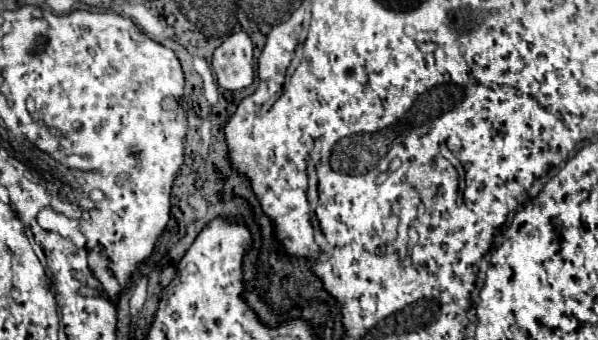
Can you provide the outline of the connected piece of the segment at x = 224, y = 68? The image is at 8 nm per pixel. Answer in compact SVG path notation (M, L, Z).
M232 33L216 51L212 67L218 85L236 91L252 85L254 81L254 45L248 33Z

